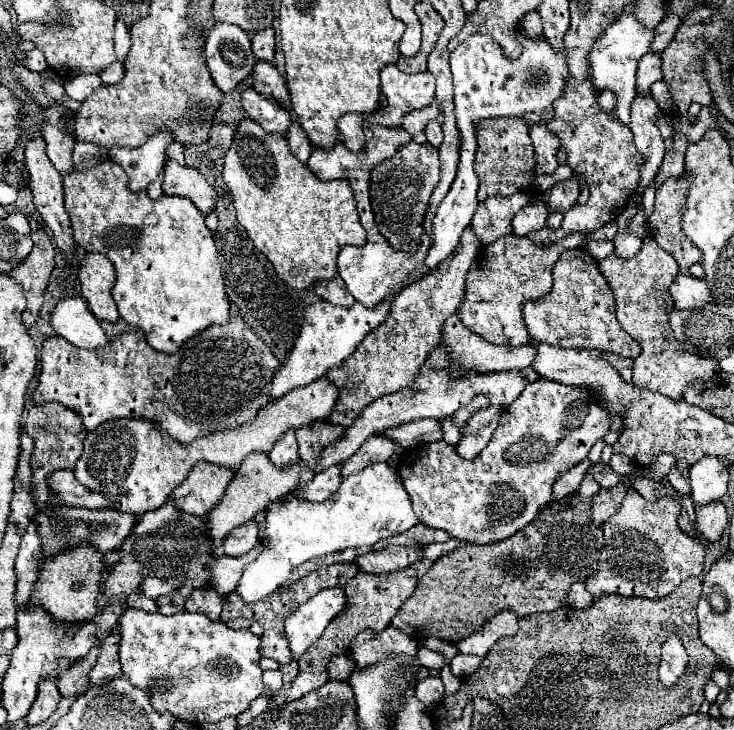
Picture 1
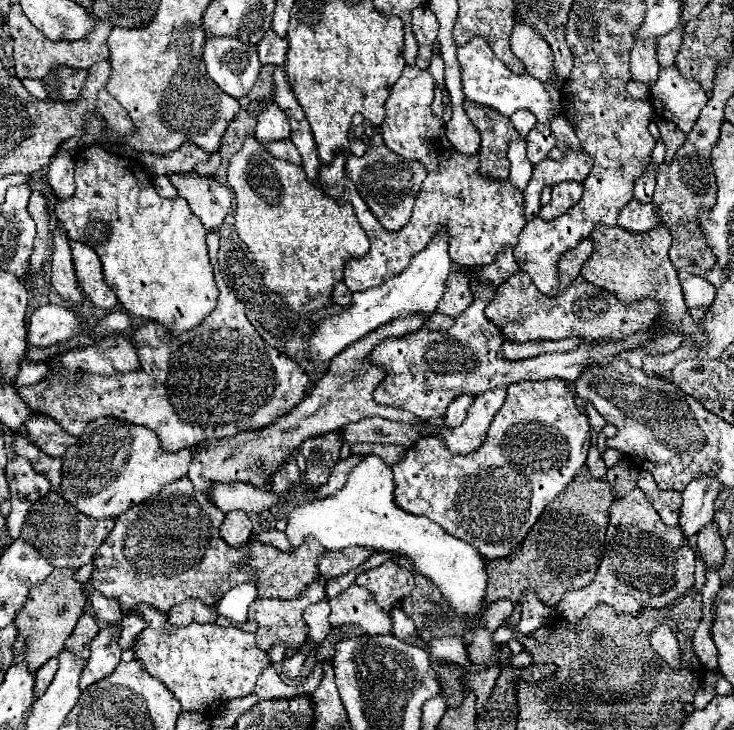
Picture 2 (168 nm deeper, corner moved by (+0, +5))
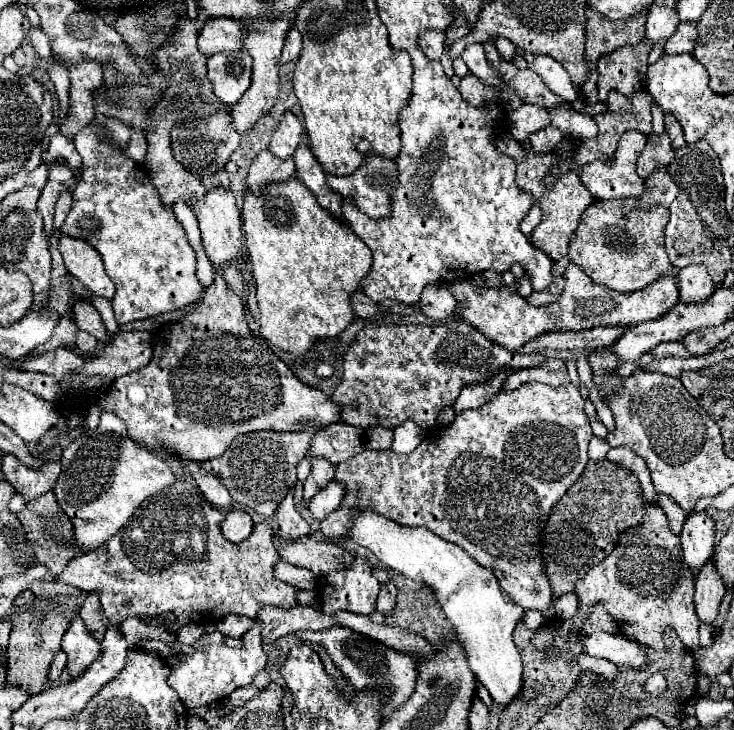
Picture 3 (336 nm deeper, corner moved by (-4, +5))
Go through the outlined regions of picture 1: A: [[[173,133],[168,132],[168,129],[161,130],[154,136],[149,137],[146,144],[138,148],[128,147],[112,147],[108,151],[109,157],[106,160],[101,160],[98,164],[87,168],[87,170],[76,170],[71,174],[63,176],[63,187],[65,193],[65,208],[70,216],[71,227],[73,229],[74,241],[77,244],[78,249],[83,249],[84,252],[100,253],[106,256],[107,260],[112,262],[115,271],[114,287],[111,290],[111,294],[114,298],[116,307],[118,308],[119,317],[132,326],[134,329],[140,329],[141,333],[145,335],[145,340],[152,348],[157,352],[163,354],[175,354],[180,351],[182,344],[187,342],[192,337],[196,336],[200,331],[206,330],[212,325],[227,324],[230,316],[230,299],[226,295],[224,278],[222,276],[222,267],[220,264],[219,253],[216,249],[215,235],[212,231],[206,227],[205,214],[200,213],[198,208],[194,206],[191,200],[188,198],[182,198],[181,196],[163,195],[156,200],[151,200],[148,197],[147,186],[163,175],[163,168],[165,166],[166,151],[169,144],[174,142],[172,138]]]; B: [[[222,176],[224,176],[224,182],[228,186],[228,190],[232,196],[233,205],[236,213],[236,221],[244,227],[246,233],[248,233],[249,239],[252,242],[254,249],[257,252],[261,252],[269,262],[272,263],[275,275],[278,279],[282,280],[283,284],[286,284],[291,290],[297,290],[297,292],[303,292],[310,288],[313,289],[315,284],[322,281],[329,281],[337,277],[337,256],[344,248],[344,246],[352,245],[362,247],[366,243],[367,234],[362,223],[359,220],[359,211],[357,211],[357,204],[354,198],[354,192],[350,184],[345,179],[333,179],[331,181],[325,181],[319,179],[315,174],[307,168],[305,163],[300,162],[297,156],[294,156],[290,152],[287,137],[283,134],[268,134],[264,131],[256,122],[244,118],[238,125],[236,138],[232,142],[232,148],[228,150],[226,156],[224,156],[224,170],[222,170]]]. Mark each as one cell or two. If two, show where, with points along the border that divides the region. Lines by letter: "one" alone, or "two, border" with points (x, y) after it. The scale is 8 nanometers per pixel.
A: two, border (108, 158), (115, 161), (125, 172), (128, 186), (131, 189), (146, 189)
B: one

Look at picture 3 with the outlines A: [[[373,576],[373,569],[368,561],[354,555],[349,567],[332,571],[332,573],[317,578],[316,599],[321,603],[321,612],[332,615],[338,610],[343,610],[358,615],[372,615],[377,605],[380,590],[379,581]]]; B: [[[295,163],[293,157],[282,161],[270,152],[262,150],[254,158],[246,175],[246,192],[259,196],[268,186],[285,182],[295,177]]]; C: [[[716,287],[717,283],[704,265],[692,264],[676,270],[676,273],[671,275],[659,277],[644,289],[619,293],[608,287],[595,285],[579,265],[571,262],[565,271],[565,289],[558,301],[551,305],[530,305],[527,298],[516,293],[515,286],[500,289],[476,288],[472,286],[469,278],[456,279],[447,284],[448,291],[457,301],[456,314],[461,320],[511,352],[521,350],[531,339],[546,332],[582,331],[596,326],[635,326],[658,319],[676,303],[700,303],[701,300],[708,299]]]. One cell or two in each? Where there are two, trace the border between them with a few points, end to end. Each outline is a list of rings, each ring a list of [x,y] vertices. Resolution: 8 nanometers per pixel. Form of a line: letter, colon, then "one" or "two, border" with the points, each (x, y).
A: one
B: one
C: two, border (676, 273), (677, 287), (679, 301)

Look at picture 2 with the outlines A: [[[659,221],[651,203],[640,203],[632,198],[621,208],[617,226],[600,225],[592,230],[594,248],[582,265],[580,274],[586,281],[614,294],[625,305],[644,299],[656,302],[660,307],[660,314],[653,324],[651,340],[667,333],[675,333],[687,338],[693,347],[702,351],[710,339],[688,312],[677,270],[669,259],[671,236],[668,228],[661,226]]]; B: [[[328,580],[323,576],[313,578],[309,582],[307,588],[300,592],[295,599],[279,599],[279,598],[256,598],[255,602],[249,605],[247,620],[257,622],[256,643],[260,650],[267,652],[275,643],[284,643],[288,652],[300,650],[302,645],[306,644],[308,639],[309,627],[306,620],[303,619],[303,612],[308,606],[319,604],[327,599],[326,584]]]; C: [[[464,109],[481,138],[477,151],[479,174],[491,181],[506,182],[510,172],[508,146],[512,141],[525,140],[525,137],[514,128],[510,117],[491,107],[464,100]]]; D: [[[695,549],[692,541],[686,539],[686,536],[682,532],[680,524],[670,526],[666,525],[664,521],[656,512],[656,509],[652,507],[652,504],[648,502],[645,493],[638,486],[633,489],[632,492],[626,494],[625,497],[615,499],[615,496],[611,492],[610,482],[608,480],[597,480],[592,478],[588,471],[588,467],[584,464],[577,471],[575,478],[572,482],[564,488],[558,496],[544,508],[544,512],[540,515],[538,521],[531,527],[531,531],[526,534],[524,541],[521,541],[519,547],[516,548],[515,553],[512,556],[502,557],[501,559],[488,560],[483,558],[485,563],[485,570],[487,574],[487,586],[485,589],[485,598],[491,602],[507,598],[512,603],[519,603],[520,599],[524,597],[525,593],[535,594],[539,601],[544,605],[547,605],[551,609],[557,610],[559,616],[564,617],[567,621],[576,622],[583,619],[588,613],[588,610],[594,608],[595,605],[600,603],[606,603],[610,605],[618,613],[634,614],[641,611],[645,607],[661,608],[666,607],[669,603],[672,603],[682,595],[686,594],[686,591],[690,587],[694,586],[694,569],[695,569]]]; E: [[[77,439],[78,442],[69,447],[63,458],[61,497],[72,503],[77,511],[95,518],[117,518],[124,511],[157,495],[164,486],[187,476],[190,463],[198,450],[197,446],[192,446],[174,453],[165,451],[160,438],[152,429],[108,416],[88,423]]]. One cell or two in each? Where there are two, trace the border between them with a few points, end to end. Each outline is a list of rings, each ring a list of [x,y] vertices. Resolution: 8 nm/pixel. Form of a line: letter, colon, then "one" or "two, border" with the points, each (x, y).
A: two, border (659, 225), (655, 225), (643, 233), (632, 233), (621, 226), (617, 226)
B: one
C: one
D: two, border (615, 499), (609, 507), (603, 557), (592, 580), (567, 592), (557, 609)
E: one

